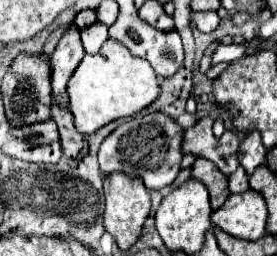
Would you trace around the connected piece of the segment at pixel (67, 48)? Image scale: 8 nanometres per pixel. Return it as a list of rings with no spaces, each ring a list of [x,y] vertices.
[[[71,27],[61,41],[57,43],[55,53],[51,55],[51,89],[53,89],[53,101],[61,107],[69,107],[69,93],[67,93],[67,81],[71,79],[71,73],[77,69],[79,61],[83,59],[85,51],[81,45],[81,35],[77,27]]]

